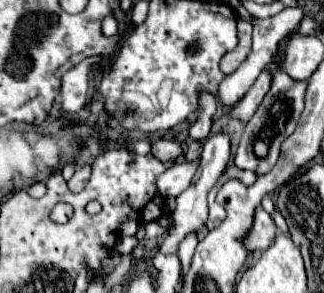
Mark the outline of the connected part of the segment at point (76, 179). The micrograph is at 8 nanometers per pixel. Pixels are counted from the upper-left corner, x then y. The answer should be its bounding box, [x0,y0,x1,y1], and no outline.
[67,165,91,193]

